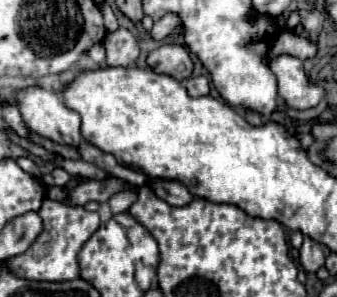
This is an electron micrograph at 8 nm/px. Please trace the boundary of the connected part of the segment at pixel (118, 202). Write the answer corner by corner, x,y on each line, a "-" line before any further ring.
121,190
121,192
113,194
113,196
109,198
111,212
113,212
113,214
127,212
127,210
131,208
131,204
135,202
135,196
137,196
137,190

